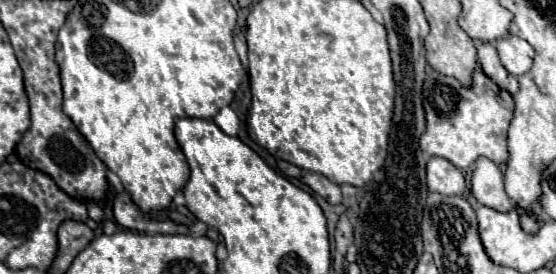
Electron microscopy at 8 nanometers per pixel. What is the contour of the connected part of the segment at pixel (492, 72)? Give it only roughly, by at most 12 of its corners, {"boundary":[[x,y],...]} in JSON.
{"boundary":[[476,43],[478,61],[498,87],[514,93],[518,81],[506,73],[496,47]]}

